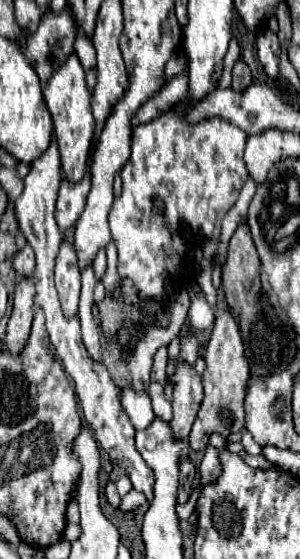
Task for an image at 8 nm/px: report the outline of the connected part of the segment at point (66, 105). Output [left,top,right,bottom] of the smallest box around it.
[43,54,95,184]

